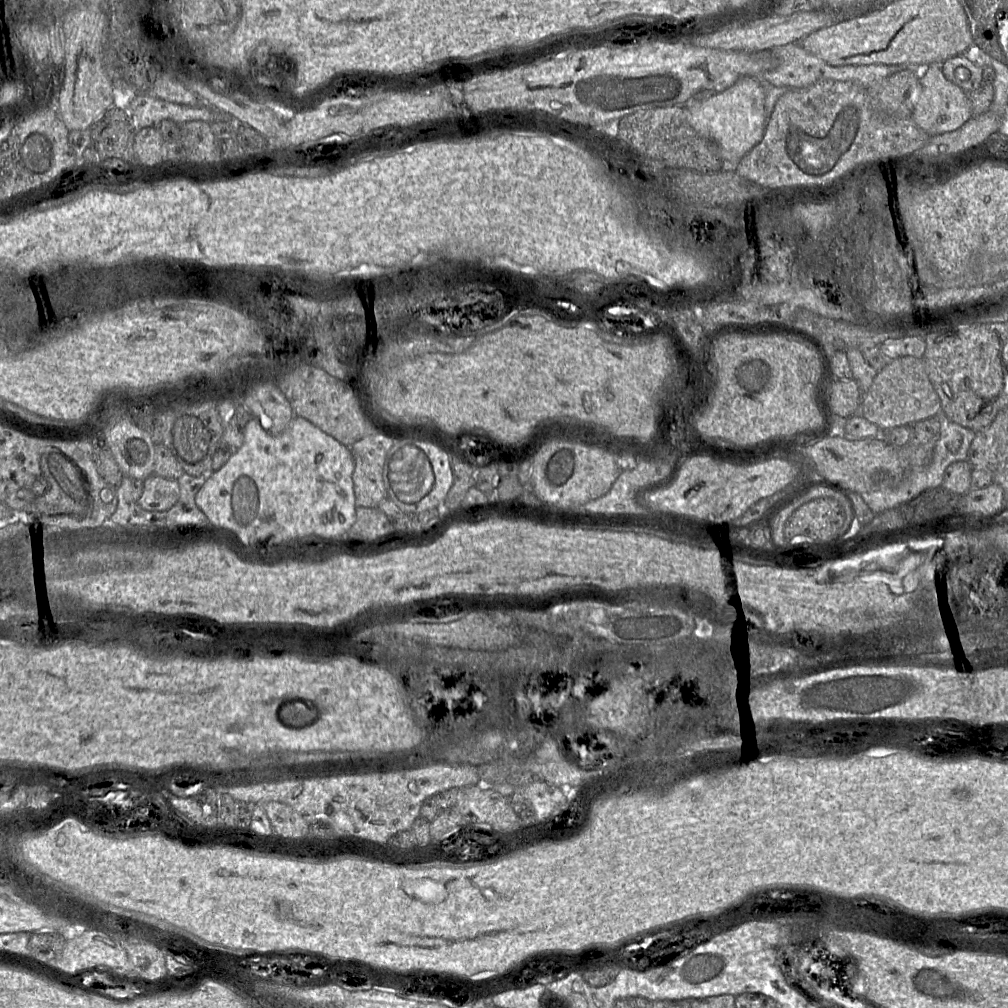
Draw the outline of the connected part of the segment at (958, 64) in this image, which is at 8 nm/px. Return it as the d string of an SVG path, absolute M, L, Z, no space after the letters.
M957 55L942 63L944 76L966 93L976 91L982 86L983 69L964 55Z

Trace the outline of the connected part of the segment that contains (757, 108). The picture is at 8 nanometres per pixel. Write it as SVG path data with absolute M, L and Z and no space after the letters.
M751 76L740 77L731 87L719 93L699 93L690 98L687 107L687 120L694 130L704 138L714 141L722 150L722 157L730 163L738 163L764 137L766 129L765 94L760 79Z

